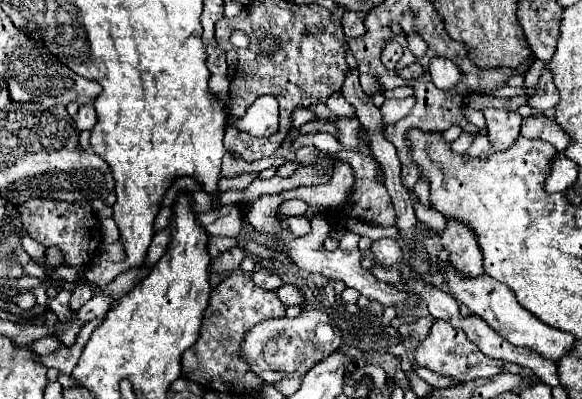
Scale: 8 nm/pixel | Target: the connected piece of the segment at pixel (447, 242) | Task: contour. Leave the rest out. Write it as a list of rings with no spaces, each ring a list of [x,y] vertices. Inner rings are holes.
[[[447,218],[445,230],[441,234],[443,250],[449,252],[449,264],[465,278],[483,276],[483,254],[479,250],[475,232],[453,218]]]

